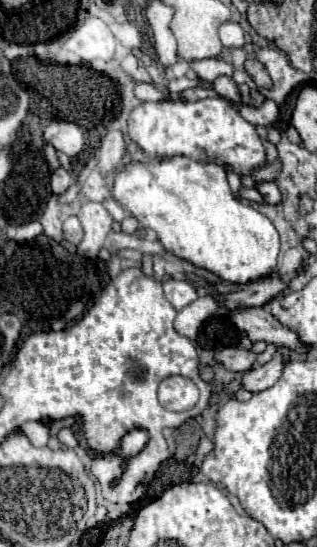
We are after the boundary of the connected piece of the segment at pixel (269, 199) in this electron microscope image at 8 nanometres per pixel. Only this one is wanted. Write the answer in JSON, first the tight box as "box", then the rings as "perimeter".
{"box":[258,183,282,205],"perimeter":[[[260,183],[260,185],[258,185],[258,191],[262,193],[264,201],[266,201],[266,203],[270,203],[270,205],[278,205],[278,203],[280,203],[280,199],[282,199],[280,189],[278,189],[278,185],[276,185],[276,183]]]}

